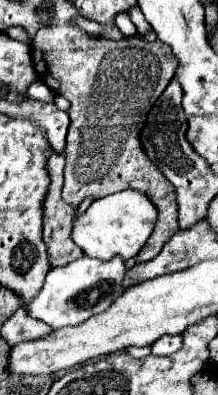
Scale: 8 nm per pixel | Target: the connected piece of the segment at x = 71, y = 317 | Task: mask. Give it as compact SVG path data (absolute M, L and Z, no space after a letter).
M82 256L66 266L52 268L44 280L42 290L36 294L34 302L26 304L26 312L30 318L48 324L50 328L78 326L94 314L104 312L114 298L118 298L122 290L122 278L126 274L126 266L122 258L112 258L110 262L100 262L96 258Z

